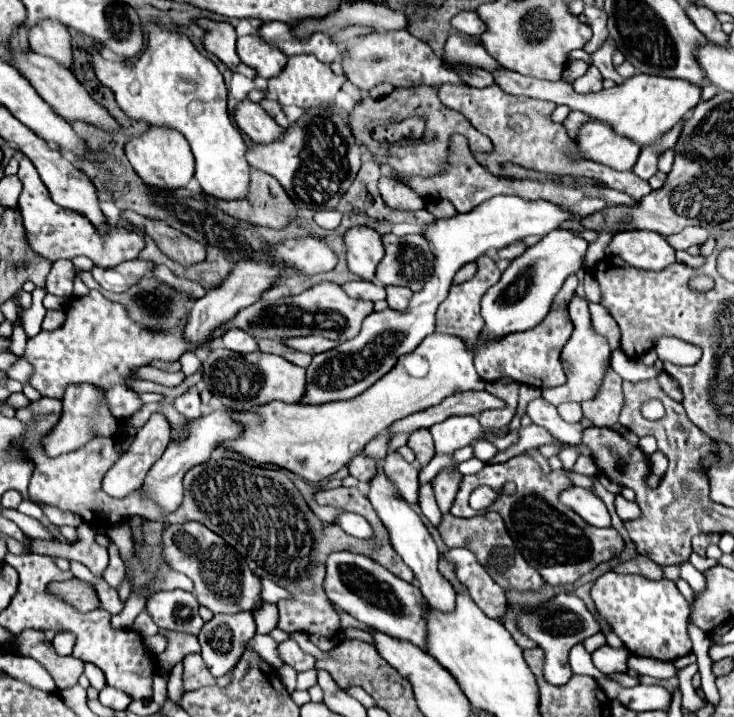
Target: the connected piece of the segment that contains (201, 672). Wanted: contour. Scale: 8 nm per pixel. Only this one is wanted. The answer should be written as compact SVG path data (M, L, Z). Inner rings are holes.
M192 653L184 657L184 677L182 677L182 691L194 691L200 689L208 683L226 683L230 681L230 675L222 675L222 677L214 677L208 667L204 665L204 659L200 657L200 653Z

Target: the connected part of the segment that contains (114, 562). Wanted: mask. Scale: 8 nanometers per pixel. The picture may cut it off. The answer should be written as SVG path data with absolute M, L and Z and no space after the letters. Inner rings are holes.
M110 539L110 545L108 545L108 553L110 553L110 563L104 569L102 577L106 579L106 583L110 587L116 587L122 581L122 577L126 575L126 569L124 569L124 563L122 563L120 555L118 555L118 547L116 547L116 543L112 539Z

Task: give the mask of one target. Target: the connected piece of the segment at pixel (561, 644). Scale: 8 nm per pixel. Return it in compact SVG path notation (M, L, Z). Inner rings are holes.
M558 593L556 597L542 603L540 607L536 607L530 613L518 611L514 621L516 621L516 627L520 629L520 633L524 633L528 639L532 639L544 651L544 679L554 687L568 683L568 679L572 677L572 669L568 665L568 653L570 653L572 645L582 643L586 637L592 637L598 631L602 631L596 617L588 611L584 601L580 597L576 597L574 593Z

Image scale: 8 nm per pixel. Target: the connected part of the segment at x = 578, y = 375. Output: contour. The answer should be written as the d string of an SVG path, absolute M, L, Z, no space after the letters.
M574 295L574 299L570 301L570 317L574 323L574 333L568 339L564 351L562 351L562 359L568 363L568 373L566 373L566 383L555 388L542 389L542 397L559 406L563 402L573 401L582 403L588 401L592 397L596 397L598 389L600 389L600 381L604 379L604 369L610 367L610 345L608 341L594 333L592 329L592 321L590 321L590 311L588 311L588 301L580 299L578 295Z

